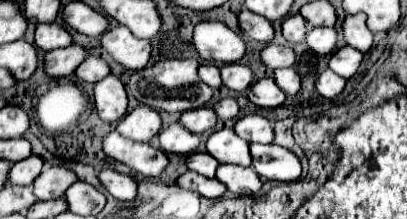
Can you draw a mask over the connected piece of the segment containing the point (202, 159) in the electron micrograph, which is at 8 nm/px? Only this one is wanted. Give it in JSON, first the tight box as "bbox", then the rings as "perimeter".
{"bbox":[185,153,217,177],"perimeter":[[[193,153],[185,159],[189,171],[201,173],[205,177],[215,177],[215,169],[217,169],[217,159],[213,159],[209,153]]]}

